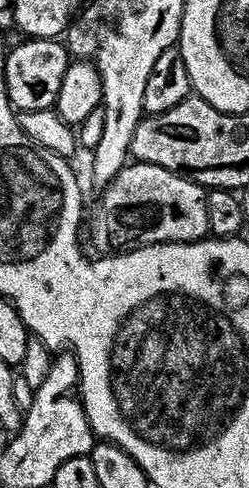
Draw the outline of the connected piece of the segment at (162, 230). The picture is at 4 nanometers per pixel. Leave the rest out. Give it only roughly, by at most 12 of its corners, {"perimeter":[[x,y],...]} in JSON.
{"perimeter":[[131,162],[101,188],[98,253],[207,238],[207,188]]}

